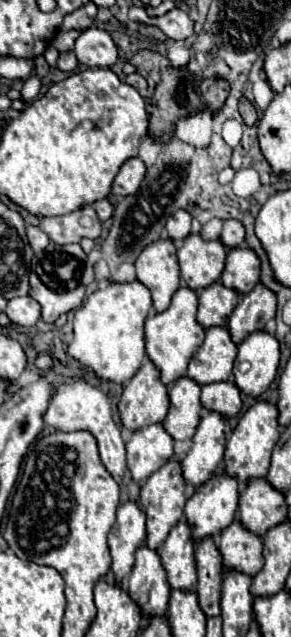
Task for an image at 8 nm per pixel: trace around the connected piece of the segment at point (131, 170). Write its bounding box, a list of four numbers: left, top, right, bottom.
[112,157,146,195]

